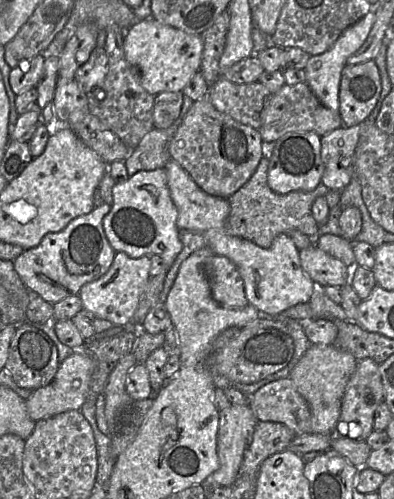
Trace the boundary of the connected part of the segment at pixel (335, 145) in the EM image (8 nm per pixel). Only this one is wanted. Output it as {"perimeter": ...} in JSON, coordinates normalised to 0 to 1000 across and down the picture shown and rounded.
{"perimeter":[[[916,251],[868,253],[815,273],[812,313],[822,329],[815,367],[835,381],[865,383],[898,351],[898,313]]]}

